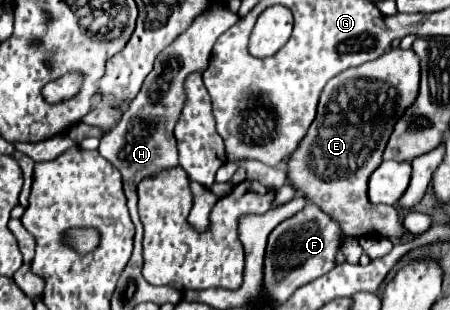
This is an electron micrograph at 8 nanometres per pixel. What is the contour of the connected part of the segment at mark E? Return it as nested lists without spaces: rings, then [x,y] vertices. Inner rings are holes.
[[[392,48],[376,60],[344,70],[324,86],[314,122],[310,124],[306,136],[300,140],[296,152],[288,156],[288,184],[294,186],[300,196],[304,196],[322,212],[326,212],[334,222],[338,222],[340,230],[347,236],[400,236],[404,232],[402,222],[398,224],[398,212],[394,206],[376,206],[368,200],[368,176],[382,162],[382,152],[388,142],[388,136],[392,134],[396,118],[408,108],[408,104],[412,104],[412,100],[416,100],[418,80],[420,64],[412,50],[402,48]]]

